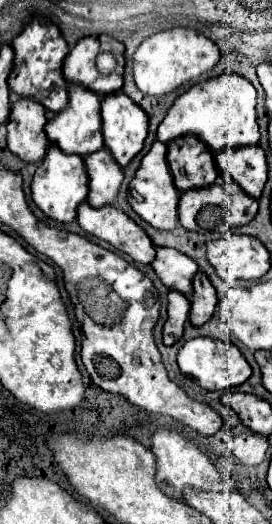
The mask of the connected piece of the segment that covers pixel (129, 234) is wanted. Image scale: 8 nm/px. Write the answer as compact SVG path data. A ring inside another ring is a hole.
M83 202L77 210L77 222L87 234L109 242L117 250L129 254L135 262L151 264L155 258L155 246L149 236L115 206L93 208Z

